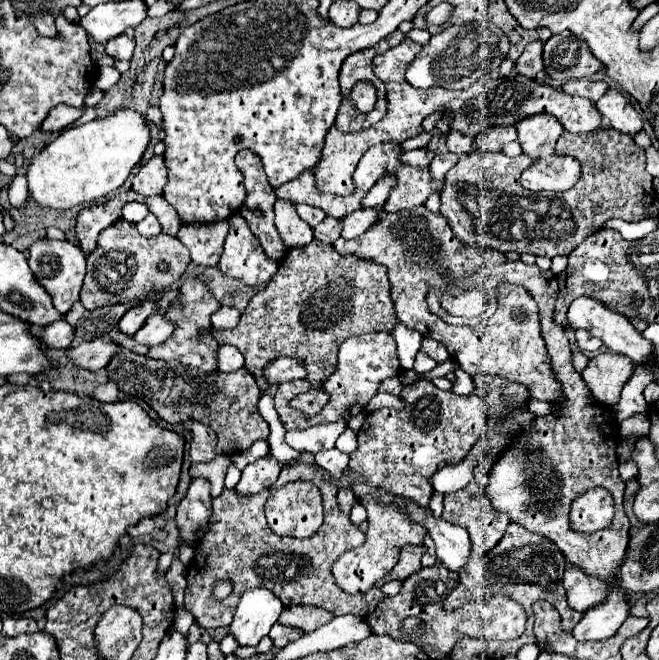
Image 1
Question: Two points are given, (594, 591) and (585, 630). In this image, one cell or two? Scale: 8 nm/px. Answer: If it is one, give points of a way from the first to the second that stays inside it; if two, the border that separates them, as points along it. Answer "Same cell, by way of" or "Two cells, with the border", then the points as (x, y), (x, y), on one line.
Two cells, with the border (583, 614), (598, 605), (602, 605), (605, 598), (608, 598), (609, 588)

